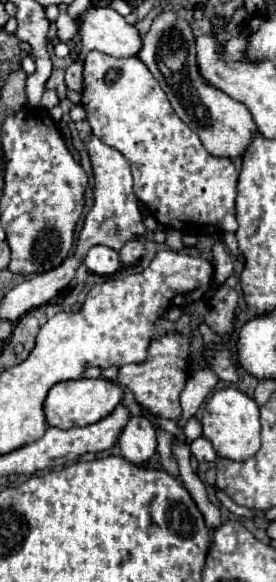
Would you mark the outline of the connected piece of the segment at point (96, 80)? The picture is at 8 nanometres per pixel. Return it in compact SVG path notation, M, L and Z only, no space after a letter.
M91 50L83 62L83 92L81 104L87 112L87 122L93 134L119 150L131 164L133 172L133 190L139 202L147 212L165 228L187 232L189 234L221 234L235 232L235 196L237 196L237 168L229 158L211 156L197 134L175 114L173 106L167 100L167 94L161 90L159 82L149 74L149 68L139 58L113 58L103 52Z

